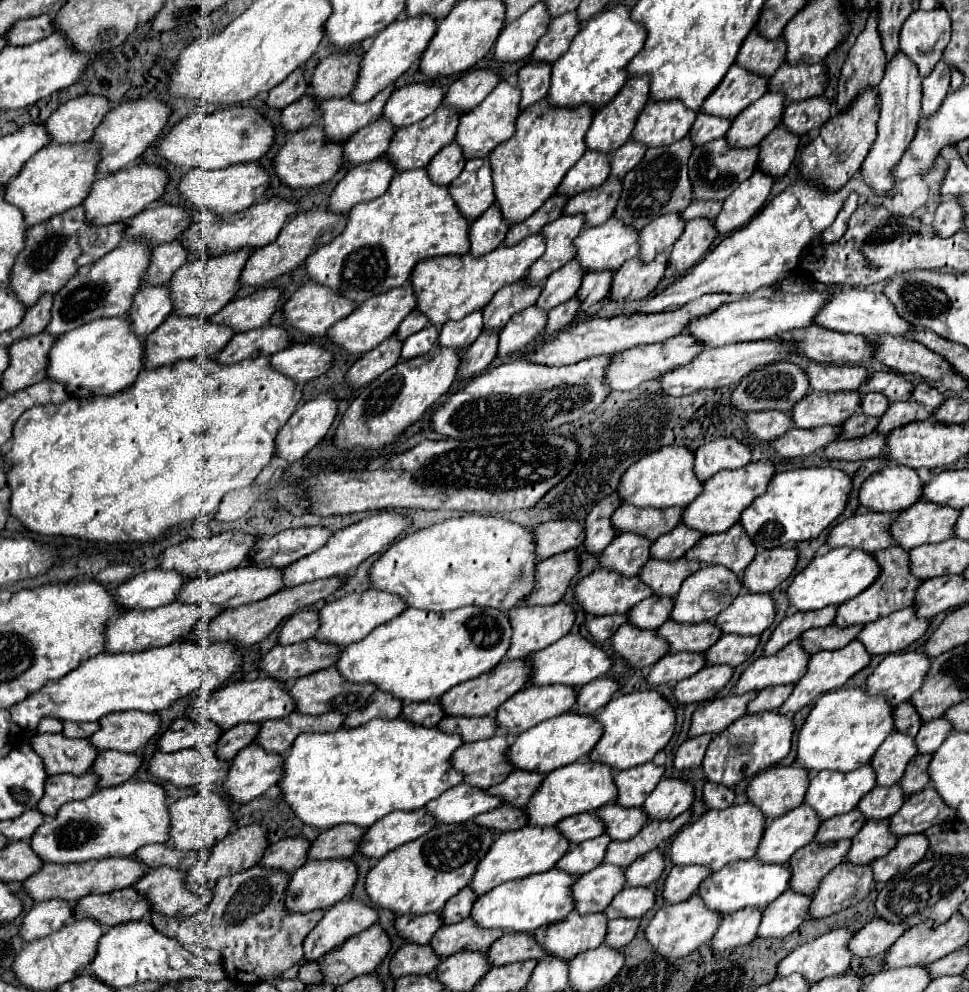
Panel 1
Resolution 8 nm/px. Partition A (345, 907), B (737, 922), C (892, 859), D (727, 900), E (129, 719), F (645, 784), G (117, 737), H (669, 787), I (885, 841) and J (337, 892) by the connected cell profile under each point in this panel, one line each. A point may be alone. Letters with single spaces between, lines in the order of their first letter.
A
B
C
D
E G
F
H
I
J

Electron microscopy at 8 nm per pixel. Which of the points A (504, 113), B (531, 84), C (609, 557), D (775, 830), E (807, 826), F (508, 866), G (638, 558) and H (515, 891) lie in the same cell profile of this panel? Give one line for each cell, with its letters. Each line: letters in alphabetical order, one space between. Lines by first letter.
A
B
C G
D E
F
H

